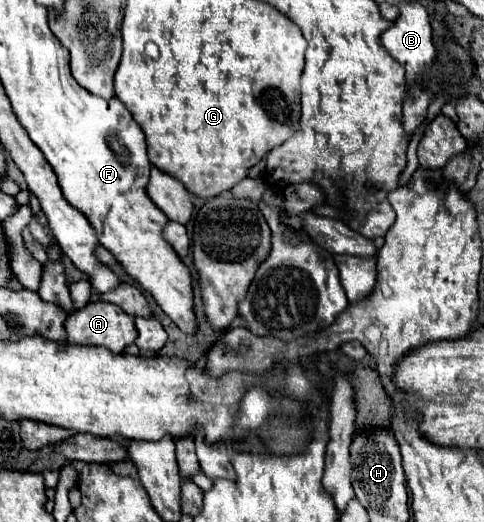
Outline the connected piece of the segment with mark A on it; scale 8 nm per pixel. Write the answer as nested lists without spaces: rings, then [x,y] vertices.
[[[90,301],[86,307],[74,311],[74,315],[68,315],[64,329],[68,333],[70,343],[86,343],[86,345],[104,345],[114,353],[120,353],[126,345],[134,343],[136,339],[136,327],[134,317],[124,313],[118,305],[106,303],[106,301]]]

